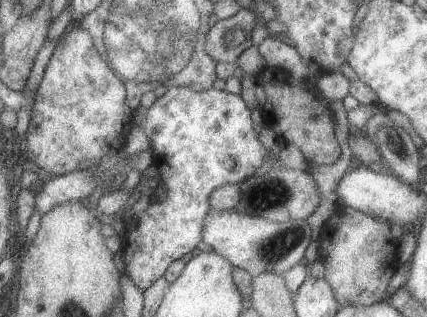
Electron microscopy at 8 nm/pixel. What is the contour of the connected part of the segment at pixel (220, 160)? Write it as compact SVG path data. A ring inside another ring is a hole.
M169 87L147 109L142 128L150 140L152 164L160 173L159 184L163 184L167 196L162 202L152 198L149 207L141 215L132 220L124 220L127 226L120 239L120 251L117 255L122 272L140 291L163 276L170 262L191 252L201 241L204 218L210 209L209 193L218 186L241 183L248 179L265 160L267 150L257 139L249 115L250 110L240 95L213 87L204 91L191 90L189 87Z

